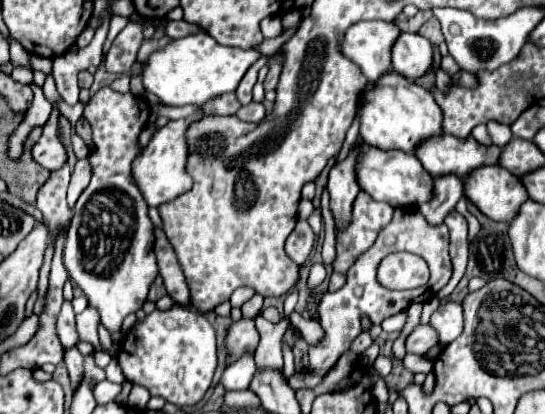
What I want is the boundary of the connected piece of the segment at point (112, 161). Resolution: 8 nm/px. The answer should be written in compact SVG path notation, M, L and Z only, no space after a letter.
M107 86L101 88L87 102L83 116L93 128L95 148L89 156L93 164L93 178L75 204L75 216L71 220L63 250L63 262L69 272L69 278L83 290L89 300L89 308L95 308L99 312L99 322L109 330L109 334L123 334L119 344L125 340L125 332L121 328L123 320L129 314L141 310L143 302L147 300L149 286L157 276L157 262L153 254L153 222L147 216L147 202L143 200L141 192L137 190L137 184L131 178L131 162L141 150L137 146L137 136L147 124L149 114L151 108L143 98L133 94L121 94Z

